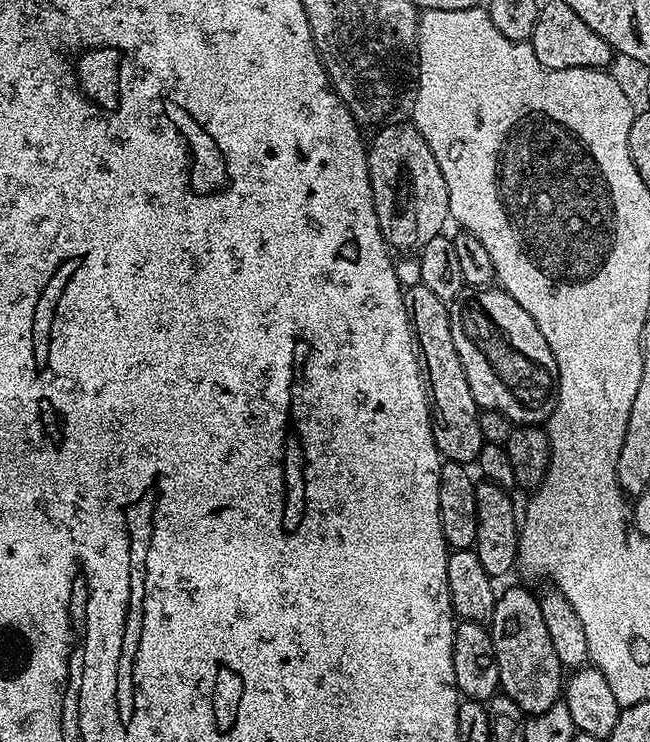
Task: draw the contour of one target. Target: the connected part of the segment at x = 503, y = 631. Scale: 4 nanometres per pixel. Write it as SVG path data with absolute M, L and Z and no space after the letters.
M508 588L505 592L503 589L496 598L490 633L503 695L509 696L528 716L542 714L542 710L550 710L550 706L557 704L566 672L550 642L537 593L524 588Z

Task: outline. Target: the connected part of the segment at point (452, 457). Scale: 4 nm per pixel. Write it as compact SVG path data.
M422 283L404 289L404 305L408 311L408 321L412 323L412 334L422 365L424 389L428 391L428 410L432 413L434 442L445 461L465 466L471 465L471 460L472 463L479 461L480 451L486 443L480 429L482 410L474 402L474 394L470 394L470 382L466 382L466 370L462 366L462 358L458 358L458 350L454 350L454 334L450 334L449 305Z

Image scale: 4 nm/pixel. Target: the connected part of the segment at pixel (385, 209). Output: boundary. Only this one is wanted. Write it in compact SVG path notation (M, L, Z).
M411 122L386 125L370 140L367 149L372 201L384 241L397 253L415 253L430 238L441 235L444 223L449 223L450 190L446 190L446 178L442 178L442 170L438 170L426 138Z

